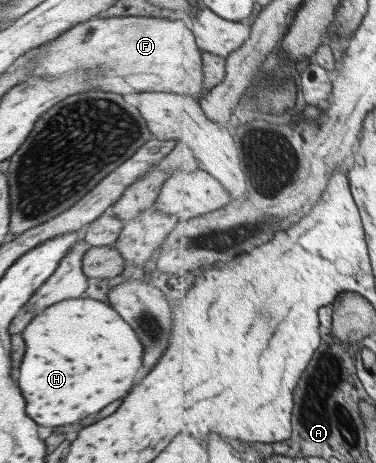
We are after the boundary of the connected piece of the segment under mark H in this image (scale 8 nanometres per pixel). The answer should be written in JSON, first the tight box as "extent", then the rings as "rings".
{"extent":[16,297,142,426],"rings":[[[89,297],[62,300],[44,308],[28,322],[20,337],[24,341],[24,356],[16,380],[26,402],[26,414],[40,426],[64,426],[88,414],[96,414],[132,388],[134,376],[142,364],[142,346],[134,330],[108,303]]]}

